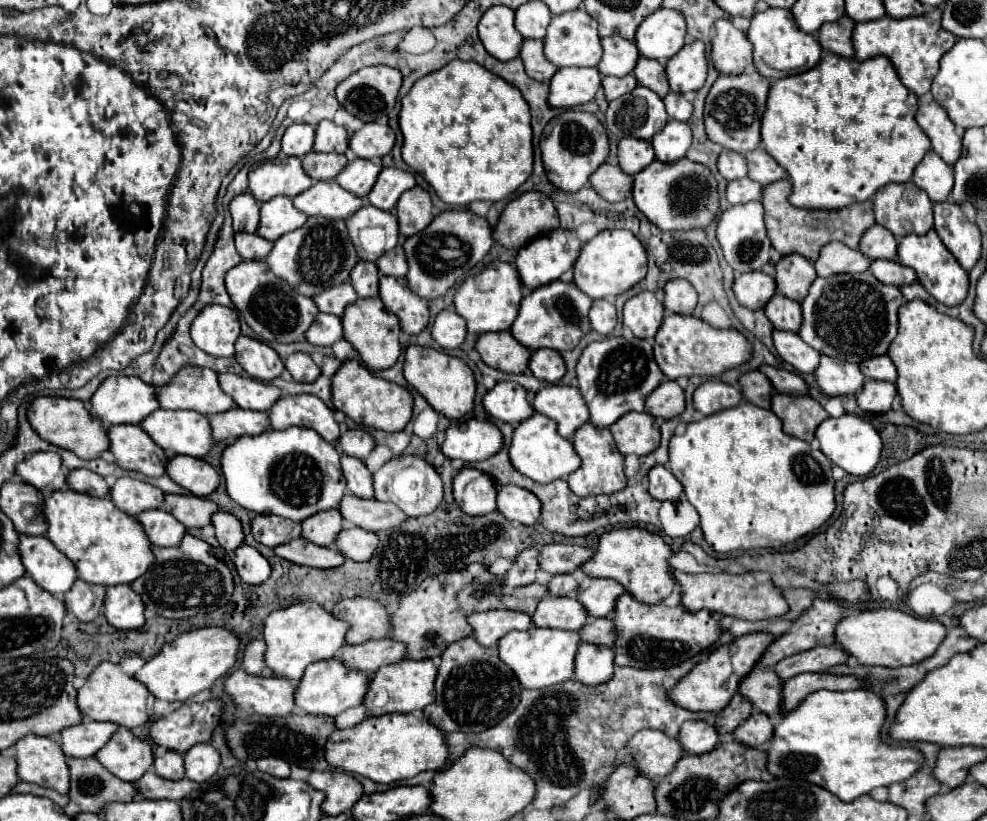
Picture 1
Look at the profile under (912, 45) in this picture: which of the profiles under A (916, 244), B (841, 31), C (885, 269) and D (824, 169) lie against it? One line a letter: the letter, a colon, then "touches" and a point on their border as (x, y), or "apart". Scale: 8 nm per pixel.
A: apart
B: touches (852, 41)
C: apart
D: touches (894, 69)

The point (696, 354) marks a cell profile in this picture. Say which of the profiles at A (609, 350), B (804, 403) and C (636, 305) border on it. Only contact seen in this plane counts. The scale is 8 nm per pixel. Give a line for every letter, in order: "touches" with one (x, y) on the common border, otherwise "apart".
A: touches (657, 361)
B: apart
C: touches (660, 326)

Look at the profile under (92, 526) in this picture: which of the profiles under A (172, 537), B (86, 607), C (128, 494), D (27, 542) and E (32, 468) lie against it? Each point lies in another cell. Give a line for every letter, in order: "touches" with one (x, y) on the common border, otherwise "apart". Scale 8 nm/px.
A: touches (144, 531)
B: touches (92, 582)
C: touches (120, 508)
D: touches (63, 553)
E: touches (56, 490)

